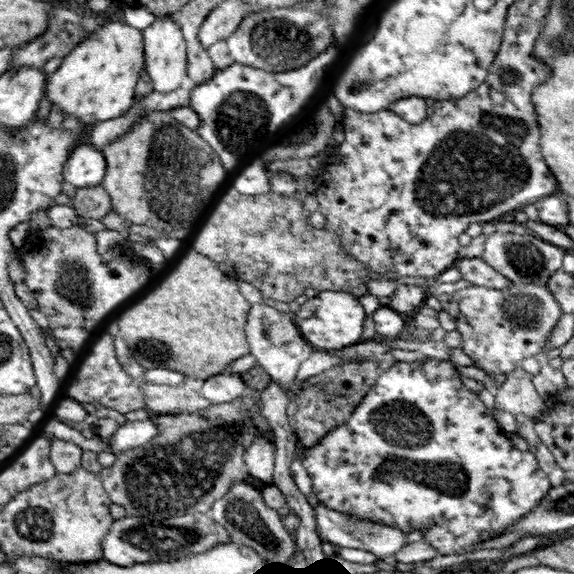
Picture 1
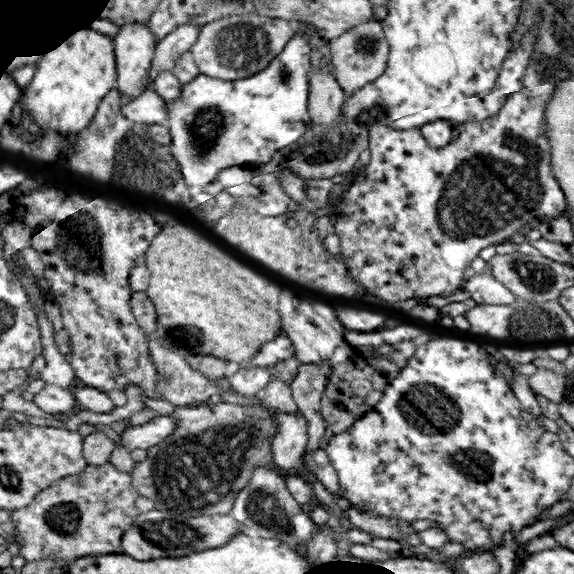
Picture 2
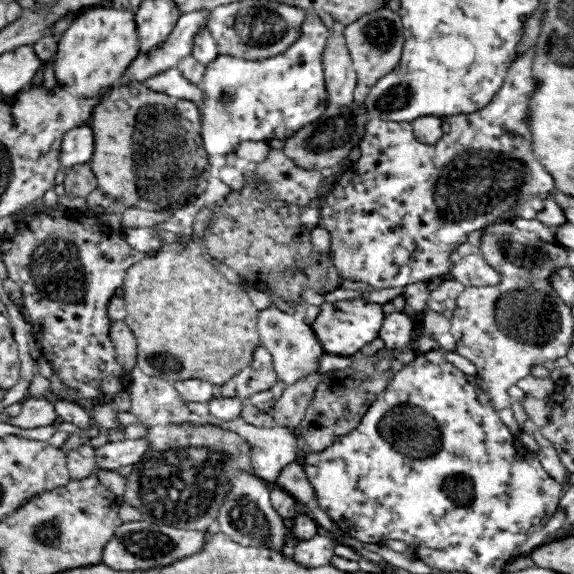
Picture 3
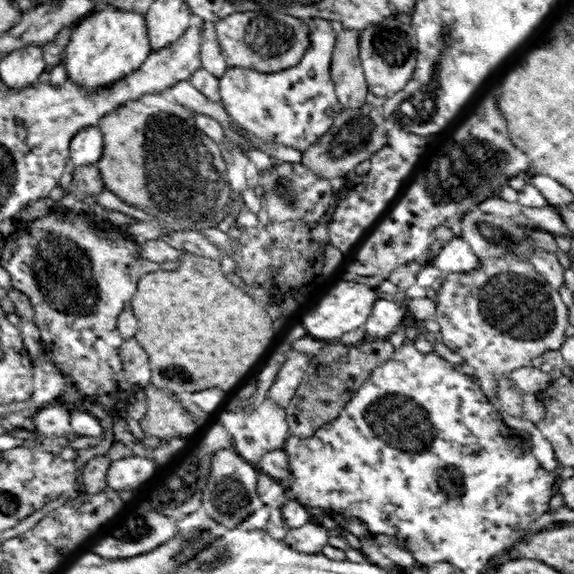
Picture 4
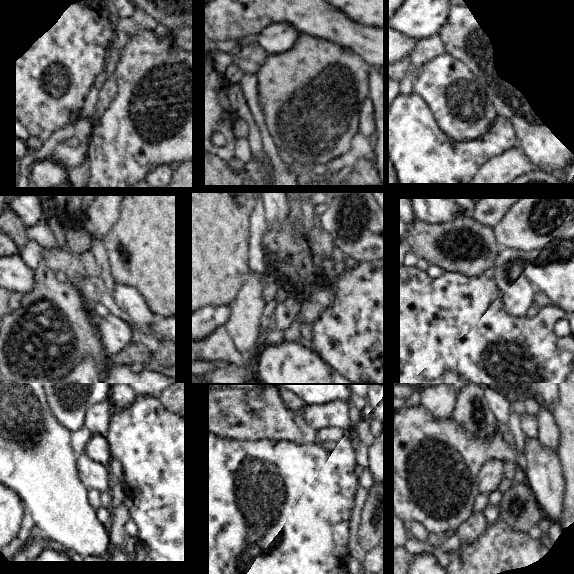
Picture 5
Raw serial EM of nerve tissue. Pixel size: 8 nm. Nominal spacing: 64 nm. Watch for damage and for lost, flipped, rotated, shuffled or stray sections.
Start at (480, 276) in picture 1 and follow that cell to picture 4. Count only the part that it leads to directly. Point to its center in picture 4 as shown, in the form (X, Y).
(456, 254)

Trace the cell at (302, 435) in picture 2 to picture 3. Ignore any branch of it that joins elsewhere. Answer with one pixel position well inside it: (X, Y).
(271, 449)

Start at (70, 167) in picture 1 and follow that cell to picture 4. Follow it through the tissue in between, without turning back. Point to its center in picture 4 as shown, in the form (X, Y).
(85, 147)

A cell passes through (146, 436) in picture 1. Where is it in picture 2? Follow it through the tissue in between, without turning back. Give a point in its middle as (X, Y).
(144, 437)

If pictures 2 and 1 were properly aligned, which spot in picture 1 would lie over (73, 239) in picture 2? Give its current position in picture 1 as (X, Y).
(65, 281)

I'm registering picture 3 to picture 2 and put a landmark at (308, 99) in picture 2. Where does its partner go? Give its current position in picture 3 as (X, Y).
(325, 83)

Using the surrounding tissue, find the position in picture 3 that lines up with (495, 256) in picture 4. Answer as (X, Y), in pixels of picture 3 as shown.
(508, 268)

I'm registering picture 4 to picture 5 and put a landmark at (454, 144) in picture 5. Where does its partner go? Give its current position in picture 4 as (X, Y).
(295, 73)

